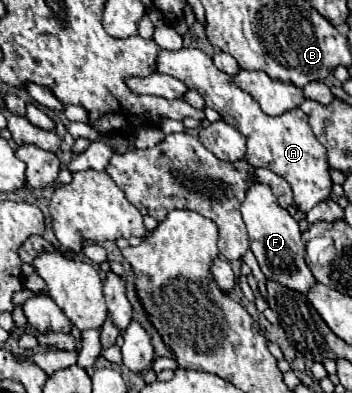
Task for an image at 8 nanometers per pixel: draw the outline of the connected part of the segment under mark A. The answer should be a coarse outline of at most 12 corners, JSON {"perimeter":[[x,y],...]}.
{"perimeter":[[197,48],[157,72],[197,90],[247,138],[247,162],[283,176],[297,210],[329,200],[325,146],[301,108],[265,114]]}

